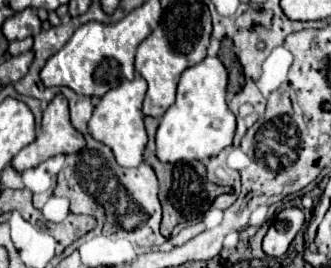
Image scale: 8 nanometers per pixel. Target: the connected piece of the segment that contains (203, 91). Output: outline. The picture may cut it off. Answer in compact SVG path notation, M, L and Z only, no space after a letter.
M206 57L202 63L188 67L178 83L176 103L160 119L156 131L158 159L175 164L176 161L204 161L216 157L224 147L232 145L236 117L226 101L228 71L218 57Z

